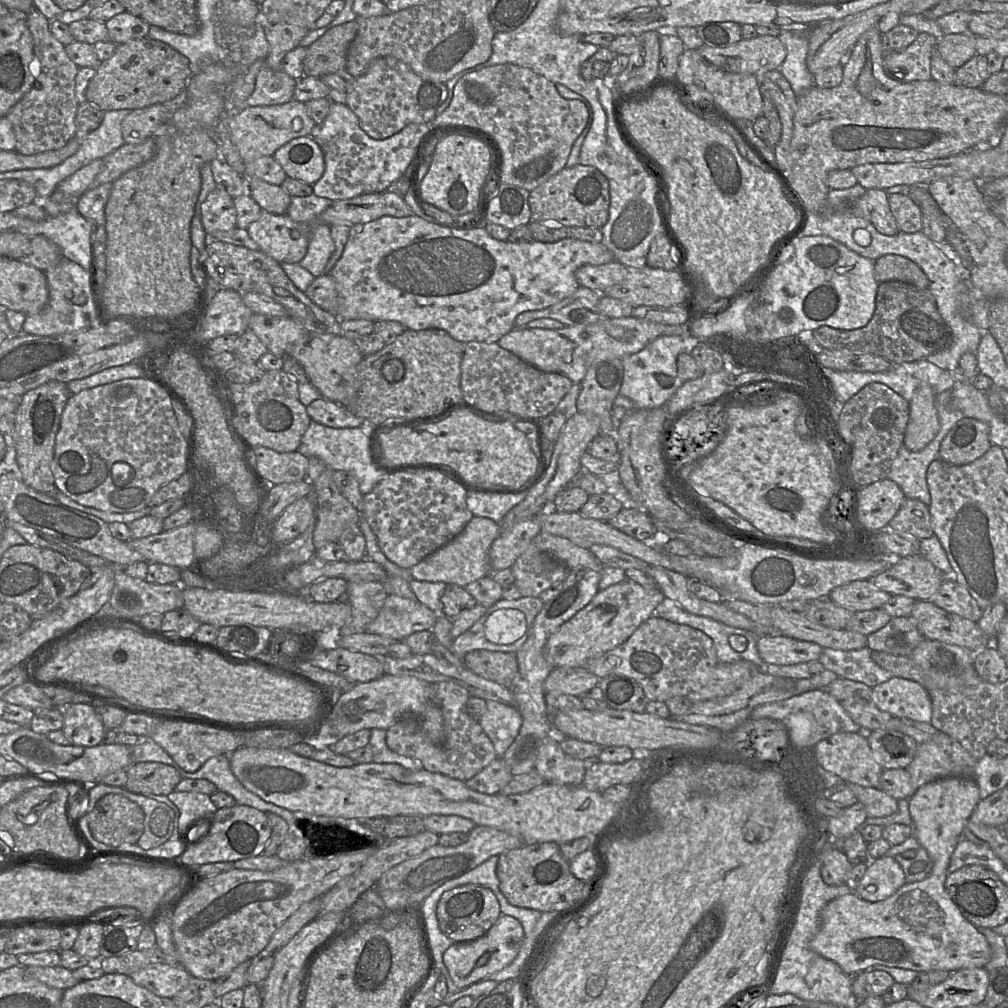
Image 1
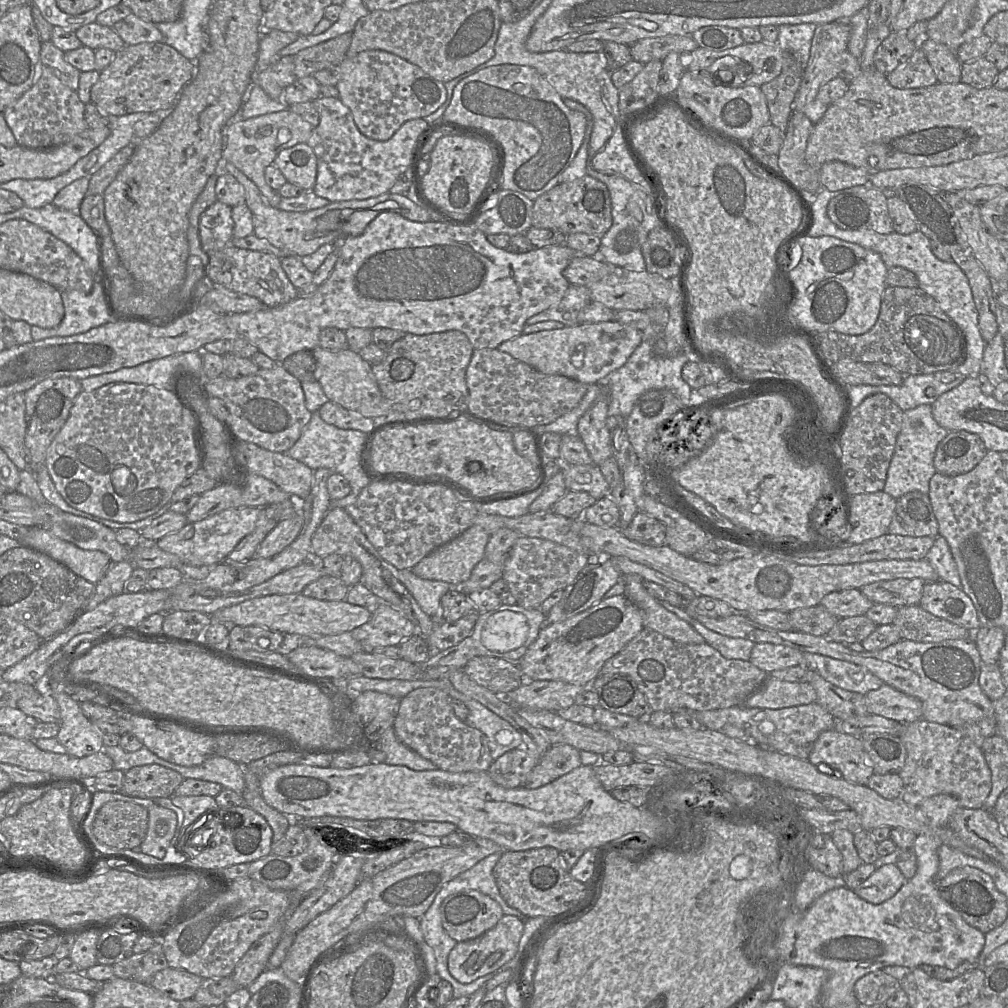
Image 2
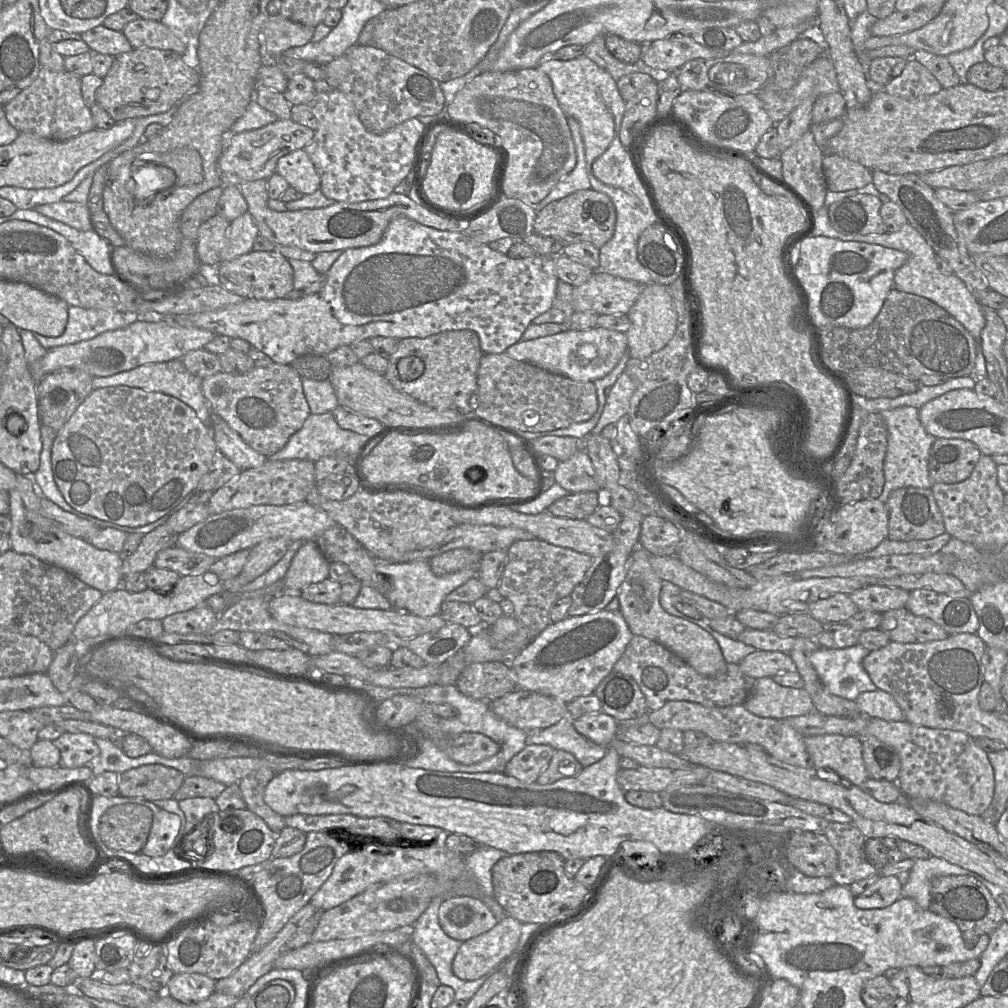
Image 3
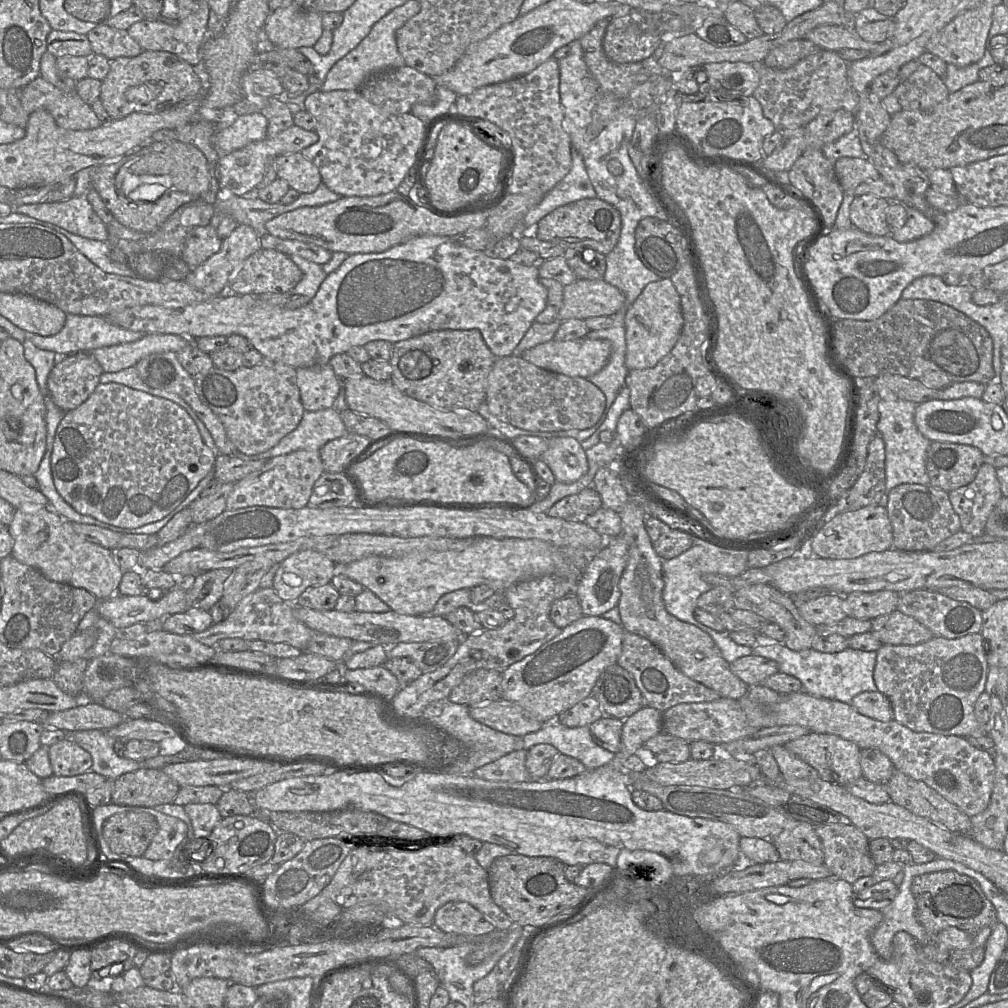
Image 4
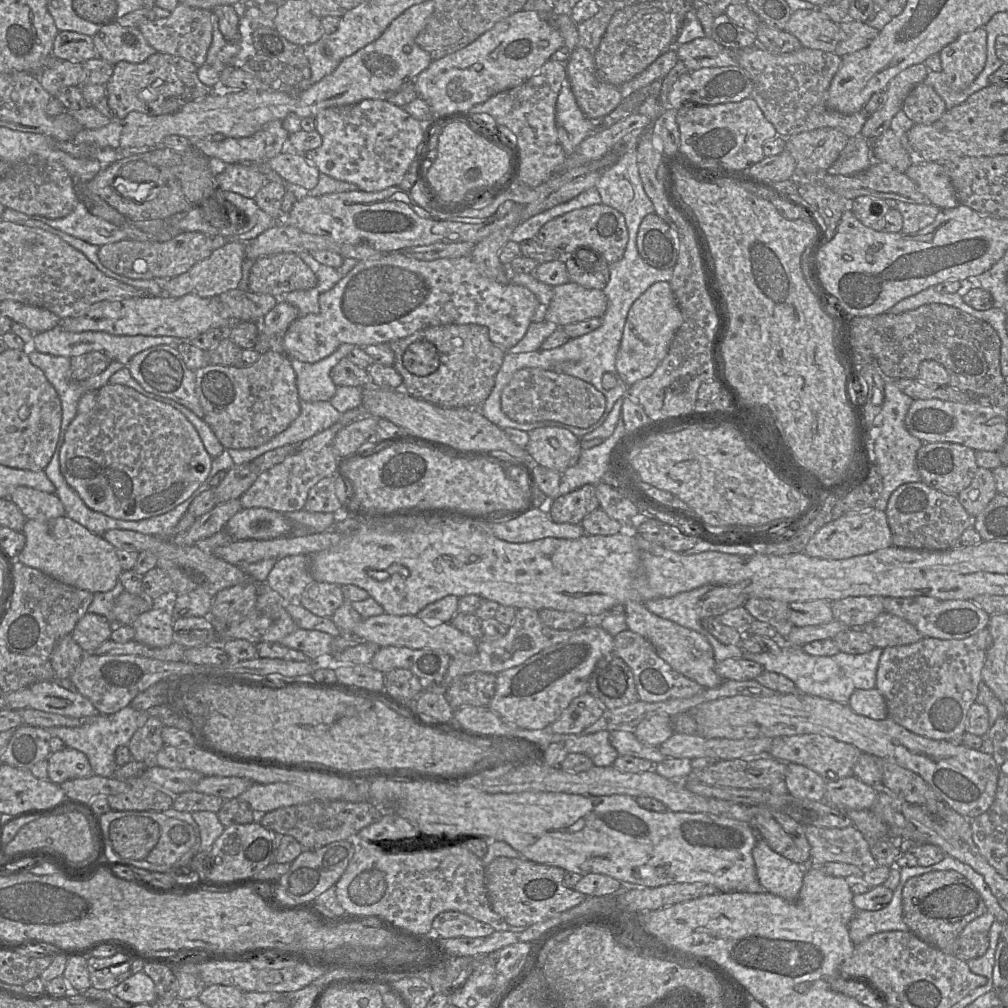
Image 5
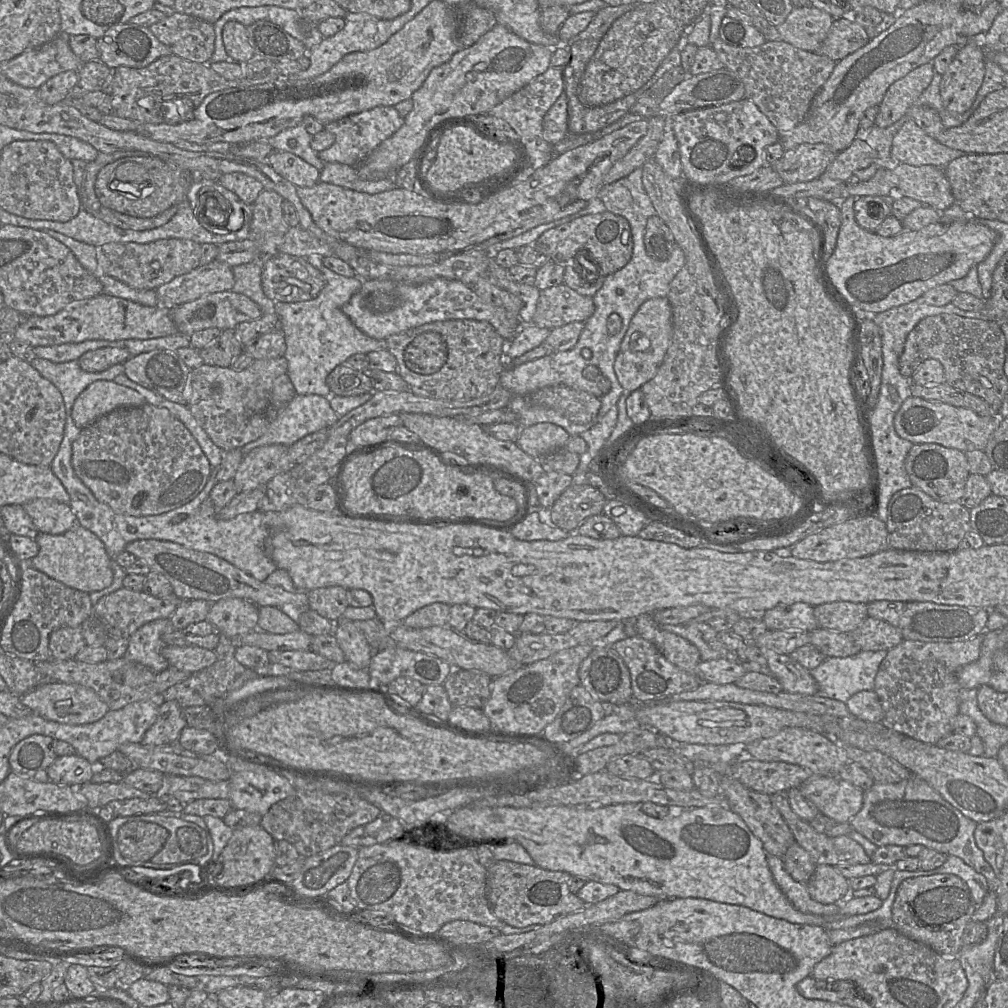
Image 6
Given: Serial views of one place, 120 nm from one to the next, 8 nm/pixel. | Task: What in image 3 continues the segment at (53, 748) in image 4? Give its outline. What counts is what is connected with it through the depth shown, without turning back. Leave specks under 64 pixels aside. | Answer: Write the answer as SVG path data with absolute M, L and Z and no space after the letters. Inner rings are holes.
M64 732L52 742L61 754L58 766L65 768L77 768L94 764L100 754L95 738L87 733Z

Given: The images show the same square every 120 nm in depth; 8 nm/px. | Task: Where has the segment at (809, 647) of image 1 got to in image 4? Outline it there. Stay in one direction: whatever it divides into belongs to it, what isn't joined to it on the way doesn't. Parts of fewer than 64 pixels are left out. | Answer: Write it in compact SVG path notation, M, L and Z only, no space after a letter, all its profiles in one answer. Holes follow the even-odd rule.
M752 654L730 663L730 669L748 687L761 684L766 678L779 672L775 661Z

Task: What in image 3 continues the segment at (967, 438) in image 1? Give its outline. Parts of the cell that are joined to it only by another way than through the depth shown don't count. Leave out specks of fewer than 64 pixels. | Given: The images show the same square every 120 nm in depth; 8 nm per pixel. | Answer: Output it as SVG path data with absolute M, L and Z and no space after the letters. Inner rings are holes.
M937 438L930 450L929 473L932 486L935 483L954 484L970 477L982 456L979 447L968 440L959 438Z

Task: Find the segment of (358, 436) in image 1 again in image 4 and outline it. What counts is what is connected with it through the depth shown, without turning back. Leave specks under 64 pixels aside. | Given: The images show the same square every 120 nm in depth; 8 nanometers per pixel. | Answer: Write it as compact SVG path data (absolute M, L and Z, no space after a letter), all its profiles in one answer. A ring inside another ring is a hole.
M335 408L304 412L296 429L284 436L273 448L256 455L237 453L242 460L269 460L297 450L319 451L331 440L348 433L340 412Z

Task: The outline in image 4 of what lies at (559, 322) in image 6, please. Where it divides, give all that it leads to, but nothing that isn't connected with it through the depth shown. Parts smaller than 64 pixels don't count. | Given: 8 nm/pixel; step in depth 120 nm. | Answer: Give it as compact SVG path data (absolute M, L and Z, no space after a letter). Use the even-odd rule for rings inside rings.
M576 279L564 286L557 321L613 316L624 305L624 294L604 279Z

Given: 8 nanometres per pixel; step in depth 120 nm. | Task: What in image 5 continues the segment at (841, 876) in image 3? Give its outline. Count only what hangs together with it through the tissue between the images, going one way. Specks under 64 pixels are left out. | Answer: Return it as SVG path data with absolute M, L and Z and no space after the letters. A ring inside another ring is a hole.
M853 824L846 828L804 825L804 830L811 846L811 860L807 866L842 862L857 866L860 876L878 866L869 842Z

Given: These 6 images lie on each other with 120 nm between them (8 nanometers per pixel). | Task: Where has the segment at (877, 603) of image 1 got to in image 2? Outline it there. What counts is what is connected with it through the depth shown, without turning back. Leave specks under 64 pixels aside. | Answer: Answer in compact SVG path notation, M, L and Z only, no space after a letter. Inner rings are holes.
M847 589L827 594L820 601L820 605L842 619L865 615L874 603L860 589Z

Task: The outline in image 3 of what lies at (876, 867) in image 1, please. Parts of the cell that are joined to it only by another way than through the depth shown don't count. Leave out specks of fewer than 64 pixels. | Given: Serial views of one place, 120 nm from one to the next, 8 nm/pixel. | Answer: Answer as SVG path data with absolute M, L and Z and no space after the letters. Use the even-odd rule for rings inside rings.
M879 876L878 880L855 897L859 909L881 909L892 905L902 895L902 885L896 876Z

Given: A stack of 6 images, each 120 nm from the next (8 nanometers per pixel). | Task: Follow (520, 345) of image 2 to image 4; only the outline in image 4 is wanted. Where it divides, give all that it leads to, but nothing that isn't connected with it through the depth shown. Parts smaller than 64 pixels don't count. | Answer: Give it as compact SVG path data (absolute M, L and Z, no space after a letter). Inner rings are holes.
M550 340L524 351L521 357L547 371L569 377L588 378L598 373L609 361L612 345L608 340Z

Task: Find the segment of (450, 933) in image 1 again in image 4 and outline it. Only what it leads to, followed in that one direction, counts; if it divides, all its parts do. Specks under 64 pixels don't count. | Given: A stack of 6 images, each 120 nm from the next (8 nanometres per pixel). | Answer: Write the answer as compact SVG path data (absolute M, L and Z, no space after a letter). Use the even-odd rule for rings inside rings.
M450 901L439 907L433 925L443 932L461 935L486 935L495 930L479 910L464 901Z

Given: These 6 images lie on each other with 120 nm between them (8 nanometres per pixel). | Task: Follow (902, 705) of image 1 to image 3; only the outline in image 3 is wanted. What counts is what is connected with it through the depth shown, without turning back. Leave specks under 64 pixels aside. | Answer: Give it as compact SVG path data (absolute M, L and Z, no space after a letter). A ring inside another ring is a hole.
M883 690L867 691L855 700L861 715L885 721L904 721L905 716L894 697Z

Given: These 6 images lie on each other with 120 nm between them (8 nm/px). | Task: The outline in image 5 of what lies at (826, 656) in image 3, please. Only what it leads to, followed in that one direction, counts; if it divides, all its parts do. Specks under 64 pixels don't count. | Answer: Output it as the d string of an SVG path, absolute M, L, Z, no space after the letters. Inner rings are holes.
M782 643L778 653L744 651L742 659L757 662L764 671L784 675L793 681L797 687L797 692L847 705L850 696L856 690L876 687L877 669L882 651L882 648L875 647L864 654L848 654L840 651L832 656L813 656L806 653L802 647Z

